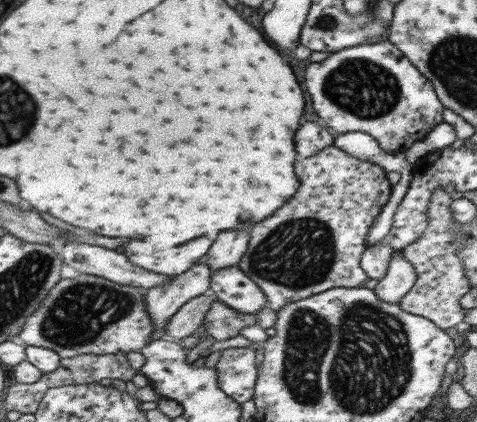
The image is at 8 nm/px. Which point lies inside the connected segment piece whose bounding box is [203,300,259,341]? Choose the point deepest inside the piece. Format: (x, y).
(223, 322)

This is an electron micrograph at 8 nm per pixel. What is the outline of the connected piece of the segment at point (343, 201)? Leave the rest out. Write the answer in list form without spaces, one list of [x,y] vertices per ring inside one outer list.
[[[333,145],[322,148],[311,158],[299,160],[295,170],[299,170],[298,193],[267,222],[259,222],[259,226],[255,226],[251,246],[238,265],[262,288],[269,300],[269,308],[276,313],[281,312],[287,304],[305,300],[325,290],[355,288],[368,280],[359,267],[360,256],[367,247],[367,231],[388,201],[391,187],[386,172],[380,166],[348,155]]]

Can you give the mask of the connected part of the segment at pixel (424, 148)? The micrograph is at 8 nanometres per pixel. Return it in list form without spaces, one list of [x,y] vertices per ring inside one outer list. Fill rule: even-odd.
[[[439,122],[431,128],[423,140],[413,142],[404,155],[407,162],[413,164],[421,157],[443,147],[456,144],[455,130],[446,122]]]

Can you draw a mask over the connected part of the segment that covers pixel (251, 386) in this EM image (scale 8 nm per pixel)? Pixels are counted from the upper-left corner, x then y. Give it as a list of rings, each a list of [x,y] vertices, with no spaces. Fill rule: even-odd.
[[[228,348],[215,367],[218,372],[218,385],[228,396],[240,404],[254,400],[260,373],[254,349]]]

